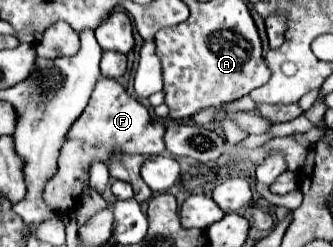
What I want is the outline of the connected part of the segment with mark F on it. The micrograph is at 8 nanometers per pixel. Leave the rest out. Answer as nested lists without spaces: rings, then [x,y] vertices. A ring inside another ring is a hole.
[[[101,78],[91,94],[91,100],[83,114],[73,122],[67,138],[63,140],[59,158],[57,158],[57,174],[47,180],[43,190],[43,200],[57,212],[69,212],[79,196],[83,194],[83,186],[89,180],[89,168],[93,160],[109,162],[111,154],[141,154],[153,156],[165,152],[163,142],[165,126],[149,118],[149,110],[135,98],[131,98],[125,88],[111,78]]]

